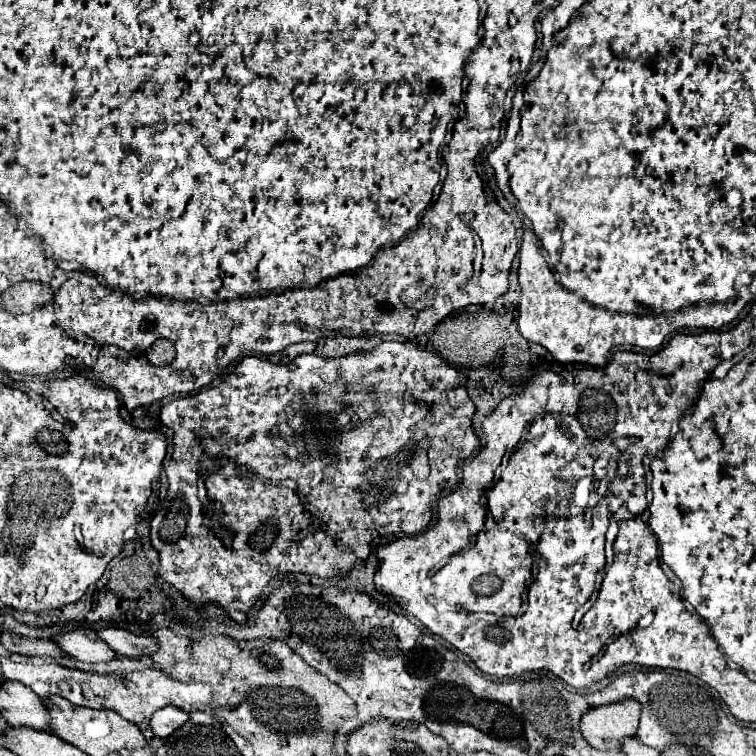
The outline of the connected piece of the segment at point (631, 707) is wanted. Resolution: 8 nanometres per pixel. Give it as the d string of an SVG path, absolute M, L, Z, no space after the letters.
M633 698L587 710L581 718L583 738L597 750L621 750L625 738L635 738L641 704Z

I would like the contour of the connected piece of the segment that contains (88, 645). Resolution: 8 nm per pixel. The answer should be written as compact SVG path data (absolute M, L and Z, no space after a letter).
M77 628L67 634L57 636L57 644L65 654L81 660L81 662L111 662L117 658L117 654L109 648L107 642L103 642L95 630L91 628Z

